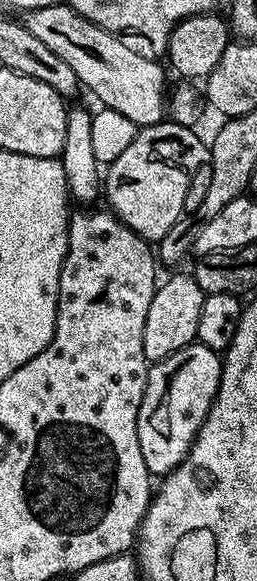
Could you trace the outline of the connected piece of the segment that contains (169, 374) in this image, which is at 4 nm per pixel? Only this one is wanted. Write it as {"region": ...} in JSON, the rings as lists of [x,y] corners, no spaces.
{"region":[[[194,342],[150,367],[137,429],[143,462],[147,462],[147,470],[154,477],[164,478],[174,472],[189,452],[219,390],[221,362],[222,357],[215,350]]]}

